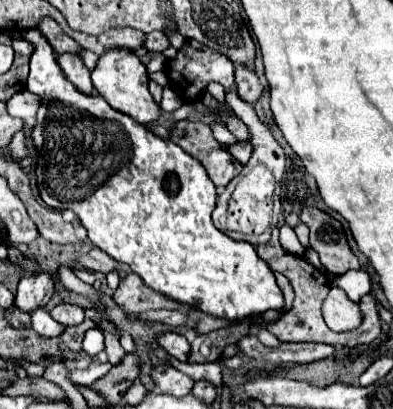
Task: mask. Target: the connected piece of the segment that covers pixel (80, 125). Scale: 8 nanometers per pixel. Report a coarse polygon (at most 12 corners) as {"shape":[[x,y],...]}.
{"shape":[[38,28],[40,198],[168,298],[282,308],[172,140],[82,94]]}

